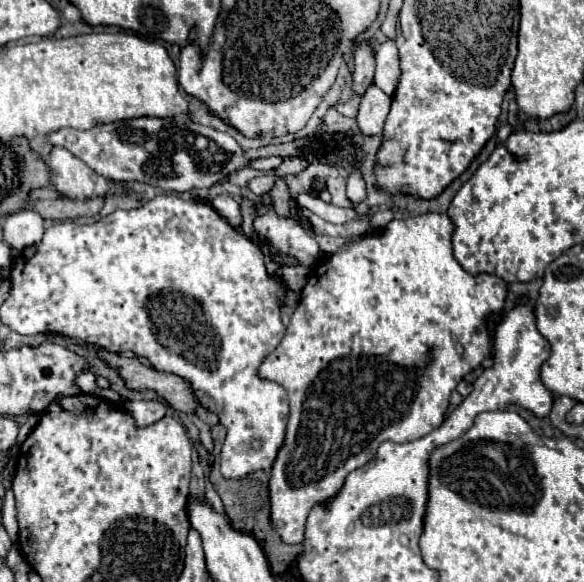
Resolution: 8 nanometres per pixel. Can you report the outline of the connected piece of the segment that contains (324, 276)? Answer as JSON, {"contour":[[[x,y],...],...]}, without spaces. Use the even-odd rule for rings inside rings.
{"contour":[[[425,213],[409,219],[393,219],[383,233],[367,235],[355,241],[349,241],[343,249],[339,249],[335,255],[331,255],[329,261],[313,267],[309,273],[307,285],[303,287],[301,293],[301,303],[297,305],[297,311],[293,313],[287,333],[279,347],[263,361],[259,375],[265,379],[271,379],[279,383],[287,395],[289,395],[289,421],[287,421],[287,431],[285,431],[285,441],[283,447],[277,453],[277,459],[271,467],[271,481],[269,481],[269,499],[271,499],[271,527],[279,533],[283,543],[301,543],[303,533],[305,533],[305,519],[309,515],[309,509],[315,503],[327,501],[333,497],[345,477],[353,471],[363,467],[367,461],[373,459],[377,447],[383,441],[395,441],[395,443],[407,443],[413,439],[419,439],[433,429],[437,429],[445,421],[445,411],[449,407],[449,395],[455,391],[457,383],[473,369],[481,365],[481,361],[489,355],[491,345],[489,345],[489,331],[485,325],[485,319],[489,311],[497,313],[505,305],[505,295],[507,295],[507,283],[489,273],[479,273],[471,275],[467,273],[461,263],[453,255],[453,243],[451,237],[455,233],[455,223],[447,213]]]}

